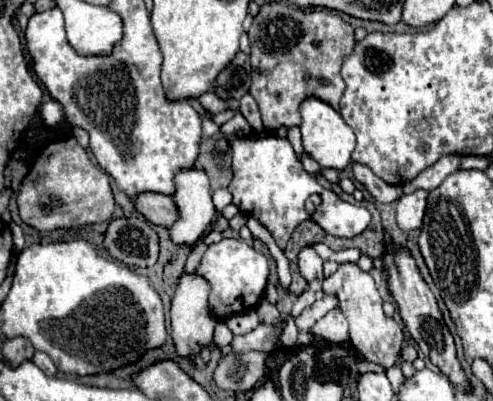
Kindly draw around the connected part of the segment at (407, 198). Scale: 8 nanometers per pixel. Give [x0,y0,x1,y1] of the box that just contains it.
[397,189,427,231]

